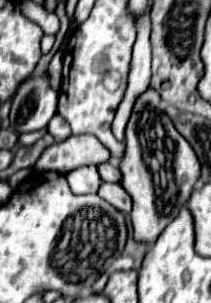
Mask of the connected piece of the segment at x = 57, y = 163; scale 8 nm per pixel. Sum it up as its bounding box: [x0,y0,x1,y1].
[37,135,109,171]

